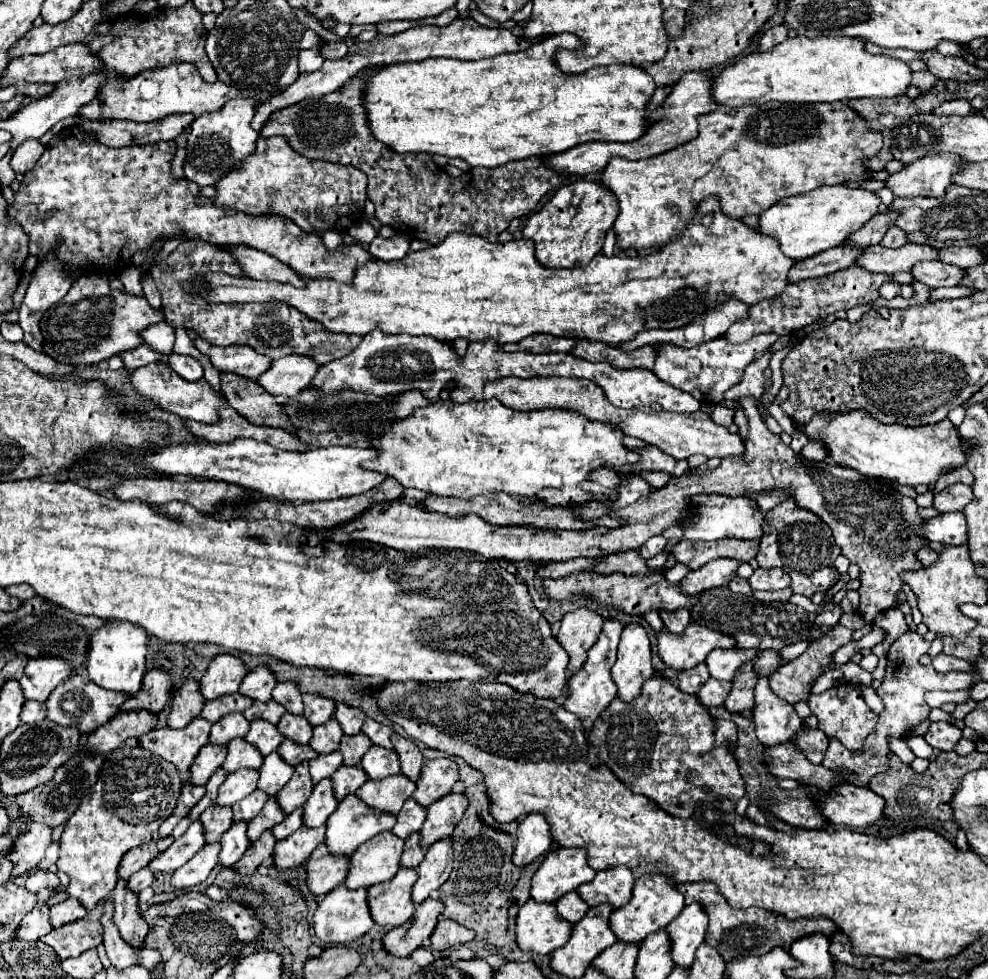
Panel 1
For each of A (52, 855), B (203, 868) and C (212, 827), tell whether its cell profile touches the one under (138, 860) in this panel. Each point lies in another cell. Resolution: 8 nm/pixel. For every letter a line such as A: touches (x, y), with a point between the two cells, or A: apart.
A: apart
B: apart
C: apart

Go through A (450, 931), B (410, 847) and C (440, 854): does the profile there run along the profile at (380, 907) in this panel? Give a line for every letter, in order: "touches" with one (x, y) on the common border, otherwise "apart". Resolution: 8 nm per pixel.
A: apart
B: touches (408, 867)
C: touches (412, 886)

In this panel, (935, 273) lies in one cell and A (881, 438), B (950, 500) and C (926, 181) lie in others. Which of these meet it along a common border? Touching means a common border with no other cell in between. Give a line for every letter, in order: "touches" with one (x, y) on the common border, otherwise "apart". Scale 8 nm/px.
A: apart
B: apart
C: apart

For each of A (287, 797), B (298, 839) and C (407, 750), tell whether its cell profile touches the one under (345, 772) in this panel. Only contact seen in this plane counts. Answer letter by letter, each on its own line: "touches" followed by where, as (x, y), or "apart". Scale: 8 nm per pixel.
A: apart
B: apart
C: apart

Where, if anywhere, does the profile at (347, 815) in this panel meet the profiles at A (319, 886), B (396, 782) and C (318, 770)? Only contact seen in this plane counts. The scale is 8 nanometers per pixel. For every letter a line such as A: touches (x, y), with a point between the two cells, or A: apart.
A: touches (332, 854)
B: touches (373, 807)
C: apart

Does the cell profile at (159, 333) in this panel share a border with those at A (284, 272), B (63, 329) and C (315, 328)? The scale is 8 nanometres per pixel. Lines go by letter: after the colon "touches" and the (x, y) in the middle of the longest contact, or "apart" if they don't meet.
A: apart
B: touches (145, 328)
C: touches (169, 324)

